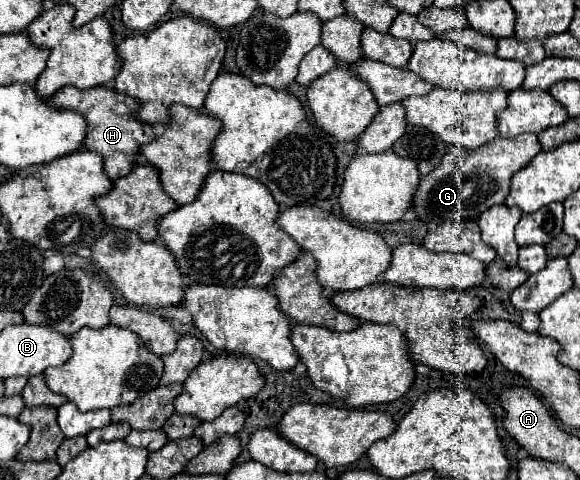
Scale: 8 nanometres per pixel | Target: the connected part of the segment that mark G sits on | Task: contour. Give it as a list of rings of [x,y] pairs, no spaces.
[[[520,135],[512,139],[498,137],[478,149],[450,149],[440,167],[430,175],[422,177],[420,187],[414,195],[414,213],[426,223],[476,219],[482,211],[494,205],[502,205],[510,191],[510,181],[516,171],[526,167],[542,151],[538,135]]]

